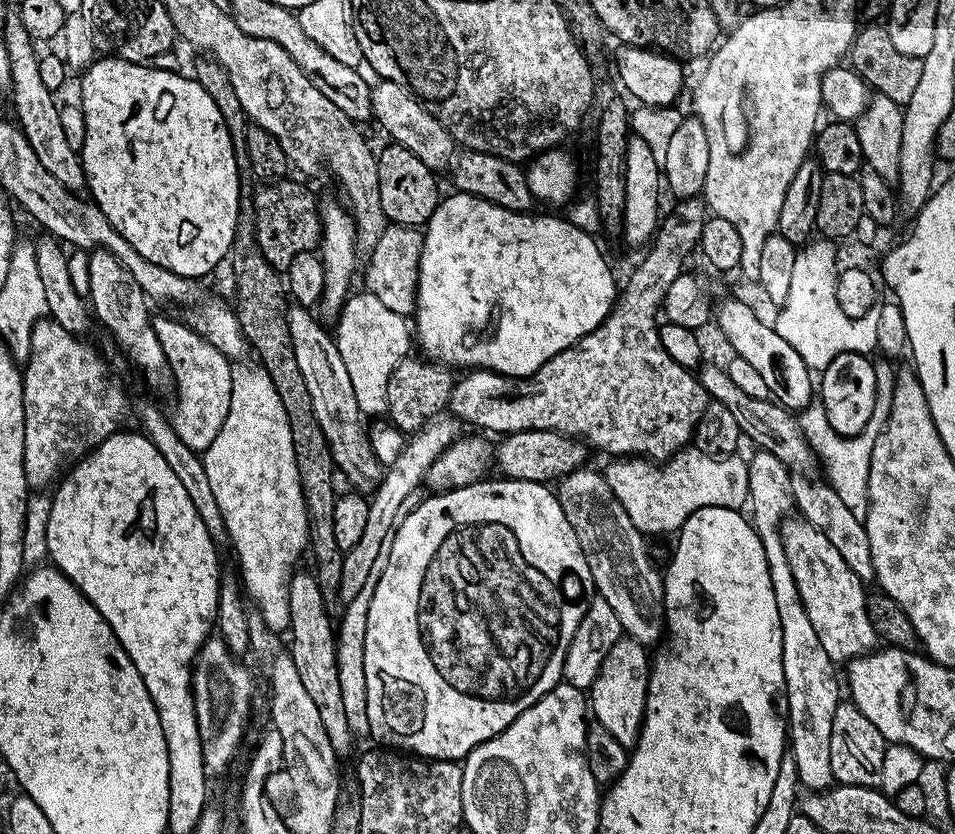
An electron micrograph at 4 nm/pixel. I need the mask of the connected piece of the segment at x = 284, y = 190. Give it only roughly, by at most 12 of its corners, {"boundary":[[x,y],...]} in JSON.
{"boundary":[[293,178],[255,189],[256,242],[286,270],[320,243],[320,208]]}

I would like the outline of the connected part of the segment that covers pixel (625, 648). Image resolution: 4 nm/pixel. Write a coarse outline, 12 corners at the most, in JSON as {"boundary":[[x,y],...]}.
{"boundary":[[624,634],[602,660],[590,712],[622,746],[640,736],[650,652]]}

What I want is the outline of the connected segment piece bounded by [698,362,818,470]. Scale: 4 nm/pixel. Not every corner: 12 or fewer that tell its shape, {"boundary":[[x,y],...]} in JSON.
{"boundary":[[701,363],[698,379],[757,449],[789,470],[818,457],[799,419],[769,398],[750,398],[727,367]]}

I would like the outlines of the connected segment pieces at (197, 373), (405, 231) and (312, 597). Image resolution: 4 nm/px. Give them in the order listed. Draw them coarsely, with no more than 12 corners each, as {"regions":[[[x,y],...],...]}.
{"regions":[[[179,319],[152,322],[180,395],[172,427],[203,453],[230,412],[232,364]],[[389,223],[363,287],[408,318],[416,310],[423,231]],[[311,571],[288,581],[290,651],[337,757],[354,733],[334,620]]]}

